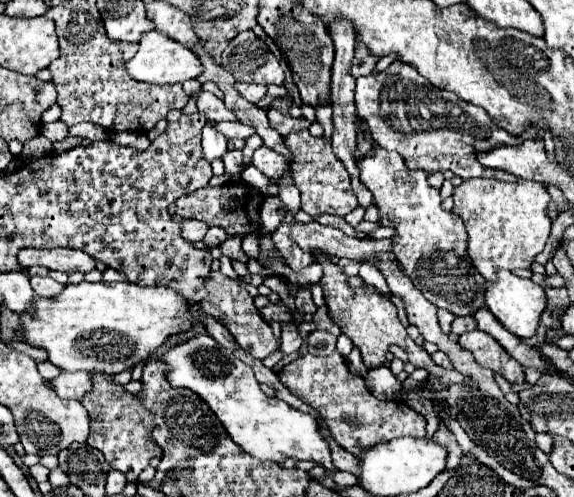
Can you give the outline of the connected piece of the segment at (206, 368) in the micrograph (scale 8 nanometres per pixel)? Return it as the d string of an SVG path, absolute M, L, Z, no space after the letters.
M197 335L195 339L177 345L165 355L165 363L169 365L169 383L173 387L195 391L223 423L229 437L255 459L273 463L283 463L285 459L313 461L329 473L337 471L317 419L277 397L267 397L259 389L251 367L237 359L229 349L221 347L213 337Z

